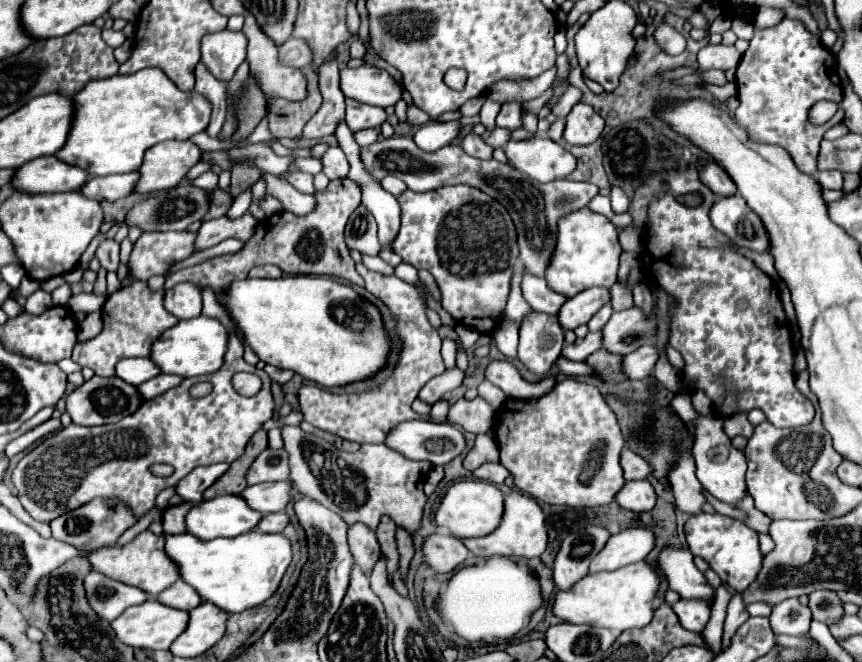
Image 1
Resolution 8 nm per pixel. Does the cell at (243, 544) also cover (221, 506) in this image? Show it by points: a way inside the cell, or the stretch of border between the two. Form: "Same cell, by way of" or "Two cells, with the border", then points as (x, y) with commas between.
Two cells, with the border (187, 532), (195, 535), (198, 539), (202, 539), (202, 541), (211, 541), (218, 537), (232, 538), (254, 531)

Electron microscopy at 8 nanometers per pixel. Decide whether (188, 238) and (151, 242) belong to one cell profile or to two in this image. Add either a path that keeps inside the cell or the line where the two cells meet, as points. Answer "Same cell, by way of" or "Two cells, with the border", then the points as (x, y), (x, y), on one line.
Same cell, by way of (151, 239)

